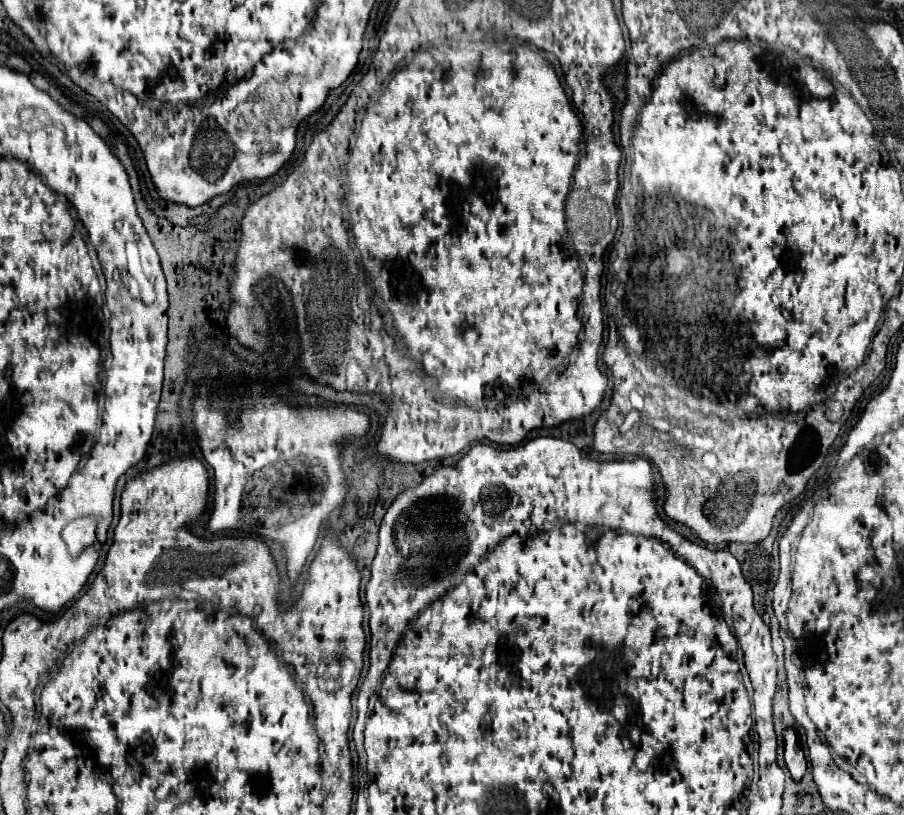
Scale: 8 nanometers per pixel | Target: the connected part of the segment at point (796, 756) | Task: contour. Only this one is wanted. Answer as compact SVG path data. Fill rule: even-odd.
M791 728L785 730L783 738L785 738L785 764L791 772L791 778L795 782L799 782L805 776L805 764L807 764L803 750L801 750L801 744L799 744L799 740Z

